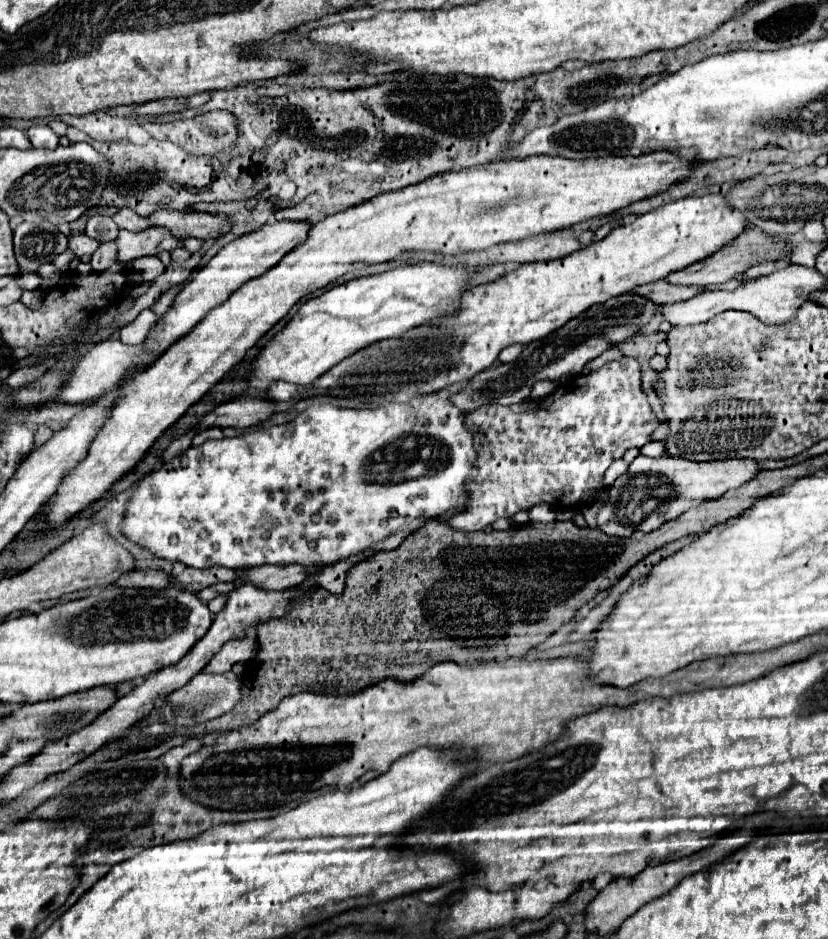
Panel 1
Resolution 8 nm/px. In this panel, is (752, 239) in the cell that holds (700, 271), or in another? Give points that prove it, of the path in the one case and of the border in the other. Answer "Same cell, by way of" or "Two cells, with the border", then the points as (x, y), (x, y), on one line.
Same cell, by way of (728, 260)

